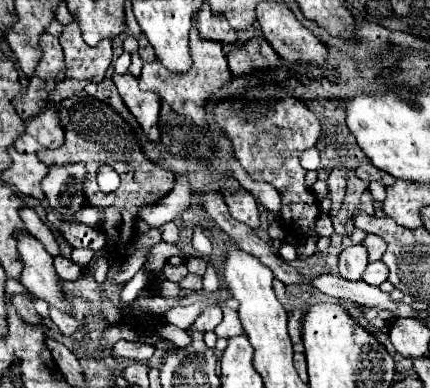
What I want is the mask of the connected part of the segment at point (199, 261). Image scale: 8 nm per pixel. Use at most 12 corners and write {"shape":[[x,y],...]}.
{"shape":[[198,256],[186,262],[192,274],[204,276],[208,264]]}

